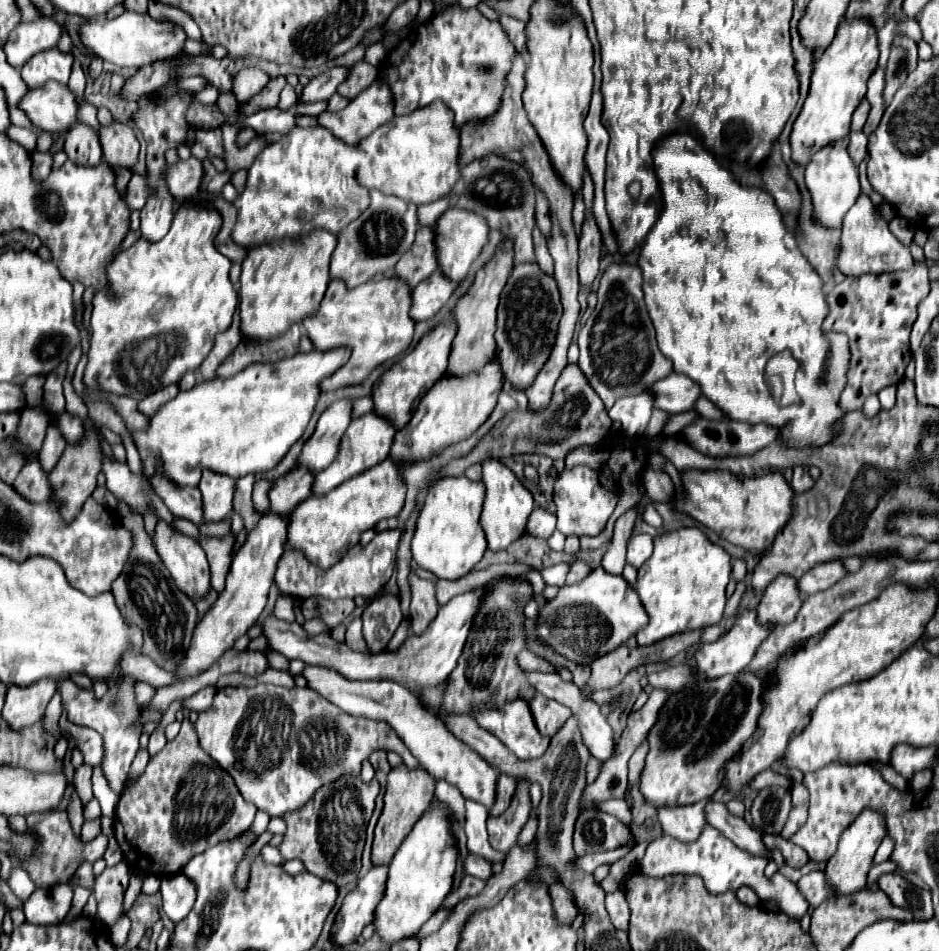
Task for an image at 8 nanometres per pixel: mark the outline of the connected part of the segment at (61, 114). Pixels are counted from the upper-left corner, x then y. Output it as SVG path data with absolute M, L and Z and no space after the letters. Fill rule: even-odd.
M47 81L45 85L27 91L17 107L35 127L49 133L65 133L71 123L77 121L75 95L67 85L55 81Z

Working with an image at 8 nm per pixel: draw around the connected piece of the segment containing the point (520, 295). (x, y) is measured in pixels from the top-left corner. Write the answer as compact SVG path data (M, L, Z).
M537 263L515 265L511 277L501 293L497 311L495 341L499 347L501 369L507 381L517 389L527 389L545 365L559 325L559 289L551 275L545 275Z

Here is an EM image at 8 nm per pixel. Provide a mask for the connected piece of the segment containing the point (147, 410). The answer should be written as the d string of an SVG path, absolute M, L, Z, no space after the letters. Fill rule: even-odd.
M169 385L167 389L161 389L161 391L153 393L151 397L145 397L145 399L139 403L139 413L143 413L143 415L149 417L151 413L155 413L155 409L159 409L161 405L165 405L171 397L175 397L175 393L179 393L177 385Z

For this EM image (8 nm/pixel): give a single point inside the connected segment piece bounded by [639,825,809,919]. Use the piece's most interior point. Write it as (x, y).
(724, 867)

